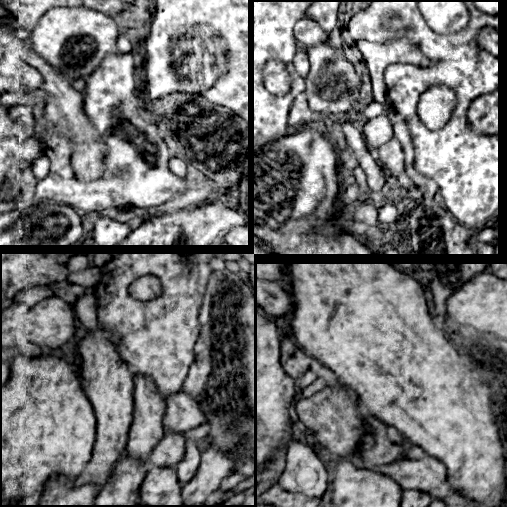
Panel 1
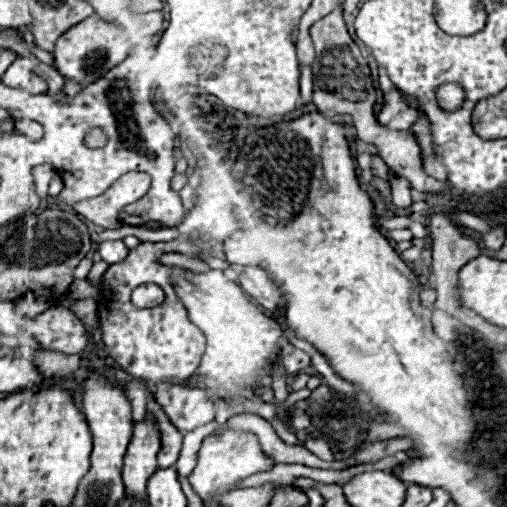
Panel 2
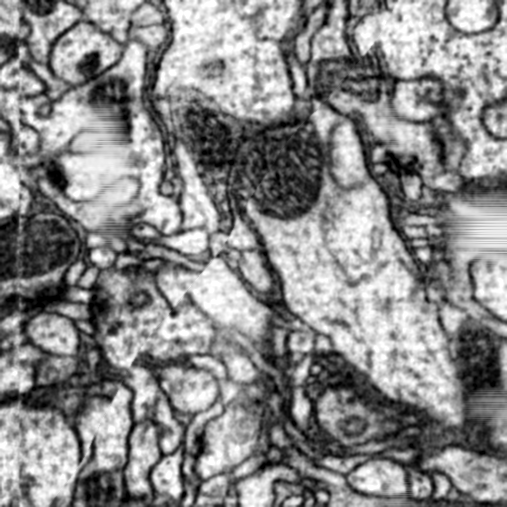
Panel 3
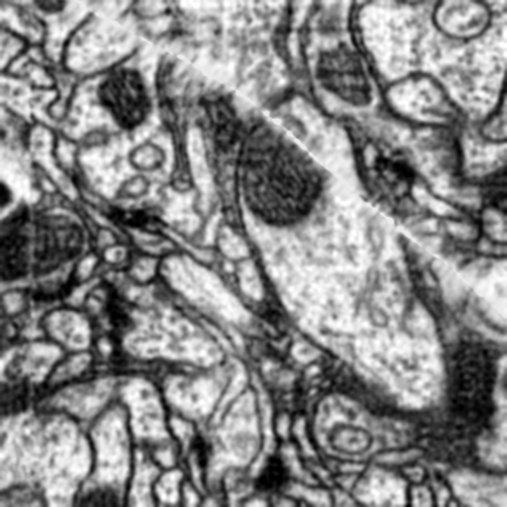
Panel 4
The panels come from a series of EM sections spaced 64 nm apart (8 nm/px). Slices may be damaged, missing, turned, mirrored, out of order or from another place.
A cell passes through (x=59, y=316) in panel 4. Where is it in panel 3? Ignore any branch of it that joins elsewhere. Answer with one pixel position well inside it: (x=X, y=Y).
(x=51, y=333)

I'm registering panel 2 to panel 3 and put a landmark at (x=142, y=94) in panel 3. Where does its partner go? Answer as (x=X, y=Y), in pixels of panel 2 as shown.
(x=154, y=87)

